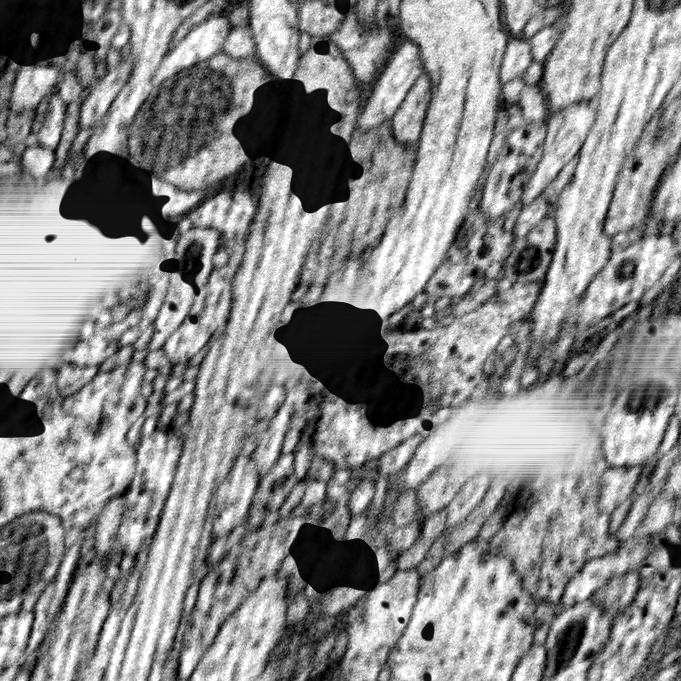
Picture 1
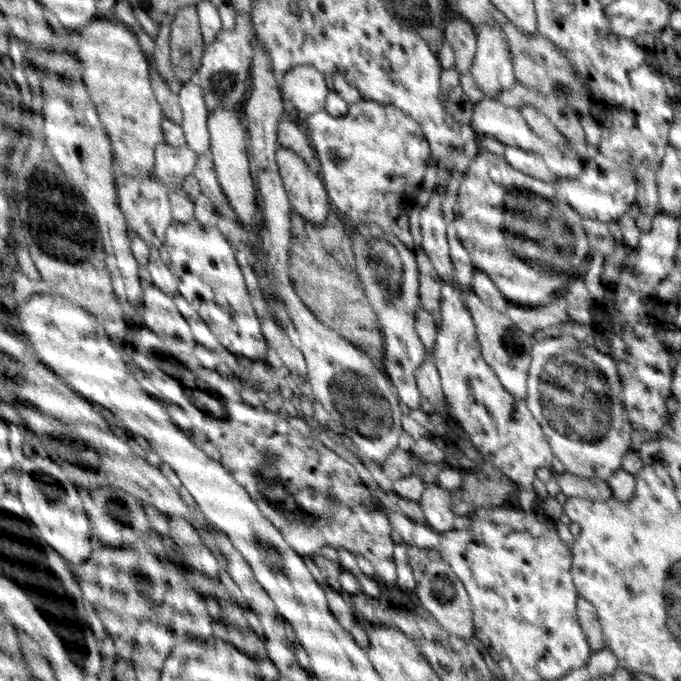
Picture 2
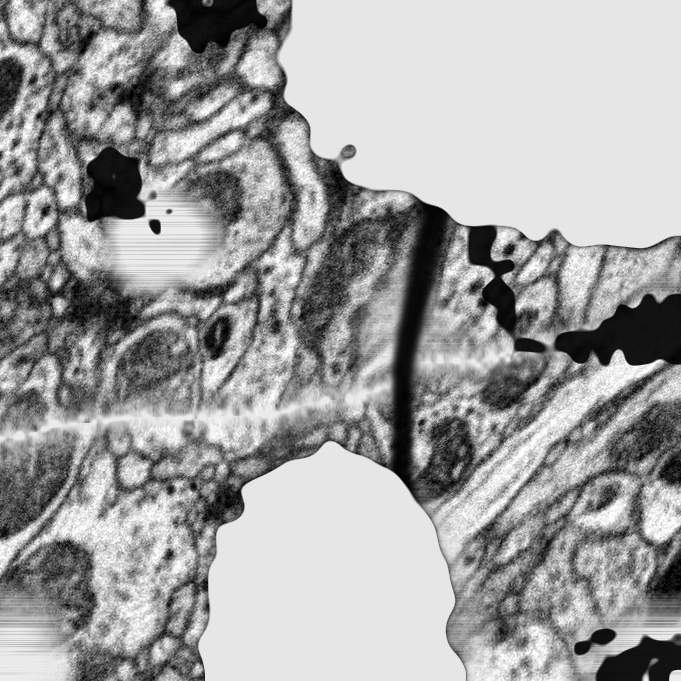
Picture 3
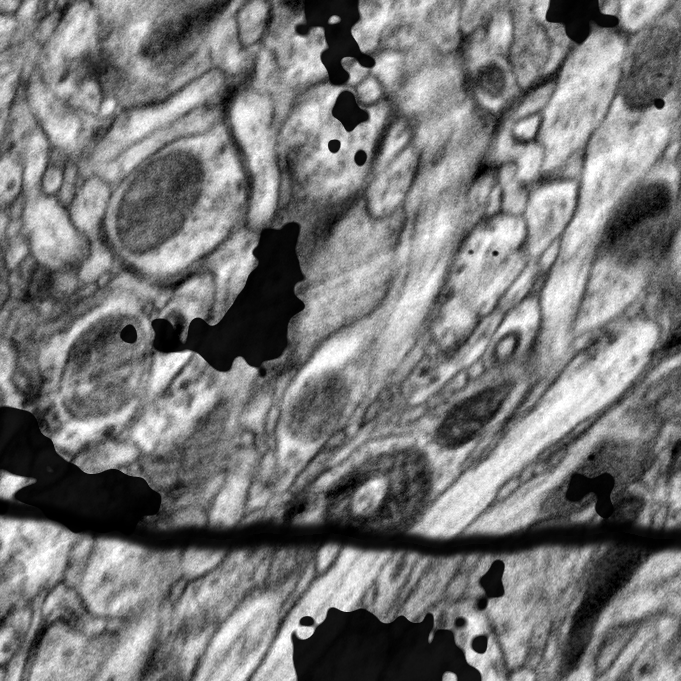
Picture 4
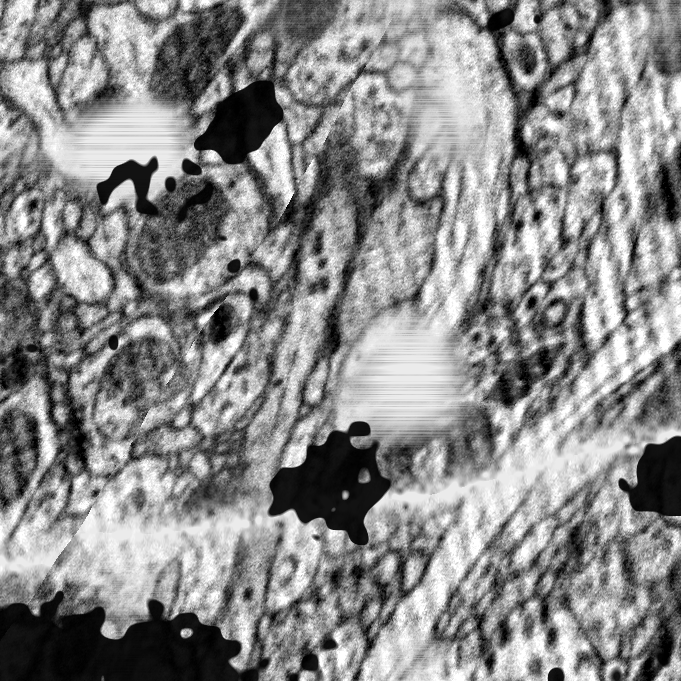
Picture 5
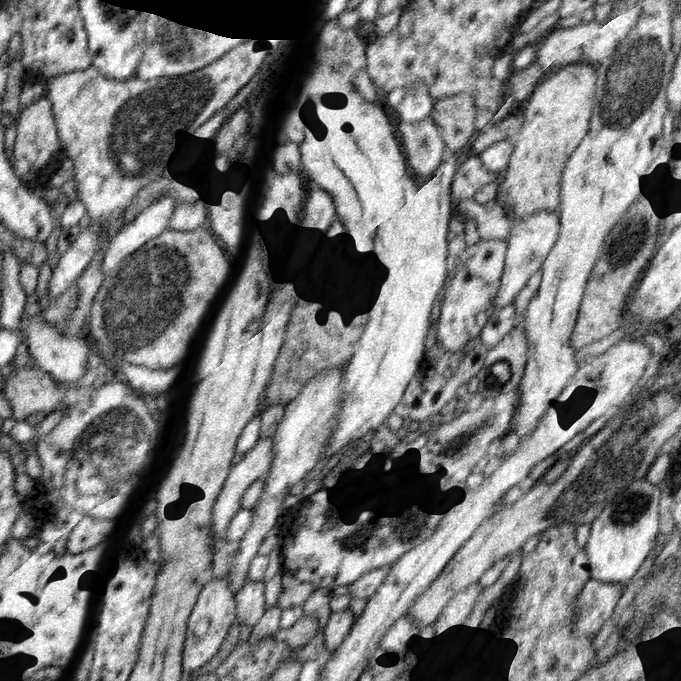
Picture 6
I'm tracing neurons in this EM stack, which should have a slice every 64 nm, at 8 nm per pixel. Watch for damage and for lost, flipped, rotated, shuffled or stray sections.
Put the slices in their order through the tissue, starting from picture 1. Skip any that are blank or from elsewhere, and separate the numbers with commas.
1, 6, 5, 4, 3, 2

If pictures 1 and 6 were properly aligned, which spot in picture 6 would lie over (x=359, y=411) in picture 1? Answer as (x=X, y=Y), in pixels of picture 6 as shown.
(x=332, y=534)

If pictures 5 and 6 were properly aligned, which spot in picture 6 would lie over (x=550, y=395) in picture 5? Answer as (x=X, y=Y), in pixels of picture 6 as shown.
(x=496, y=454)

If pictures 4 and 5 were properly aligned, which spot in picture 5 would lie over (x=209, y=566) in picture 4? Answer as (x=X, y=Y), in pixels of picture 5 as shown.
(x=294, y=598)

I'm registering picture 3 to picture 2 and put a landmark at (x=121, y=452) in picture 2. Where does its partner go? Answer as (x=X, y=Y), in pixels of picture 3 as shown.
(x=602, y=434)

